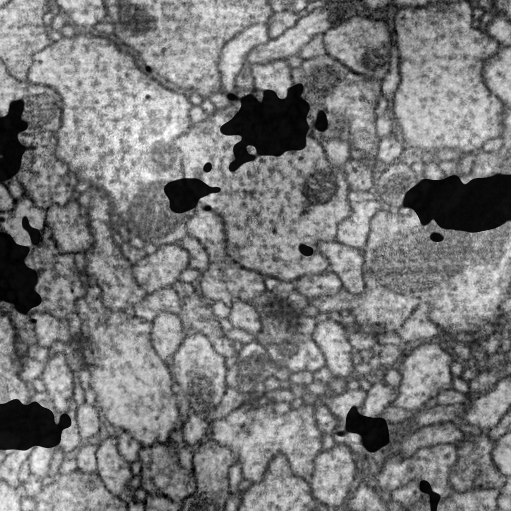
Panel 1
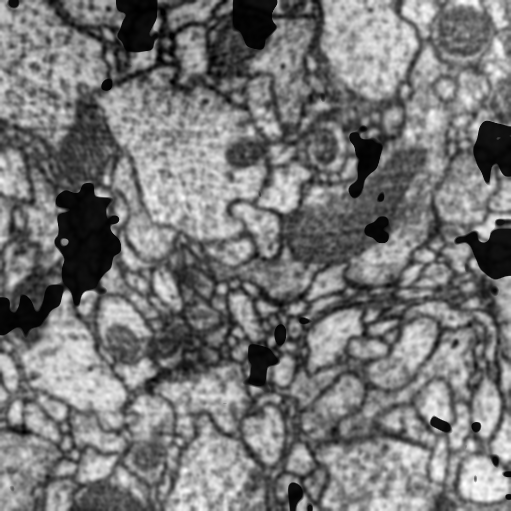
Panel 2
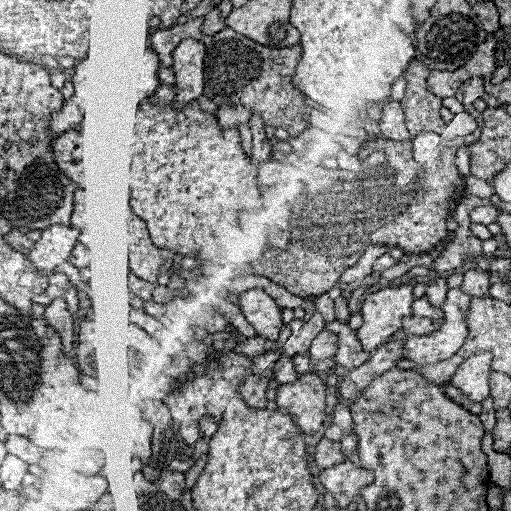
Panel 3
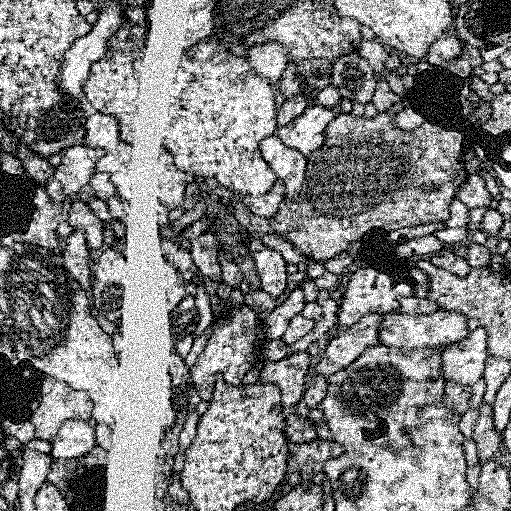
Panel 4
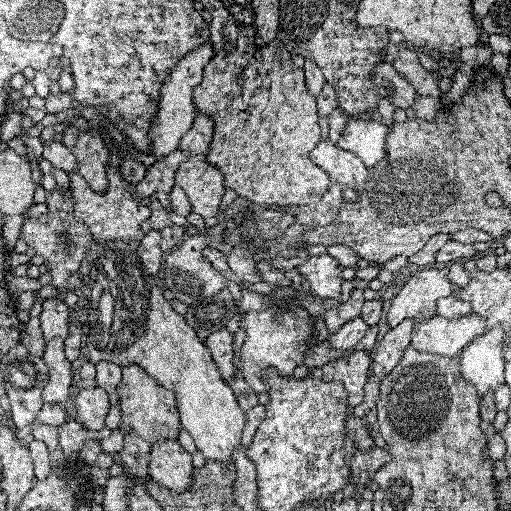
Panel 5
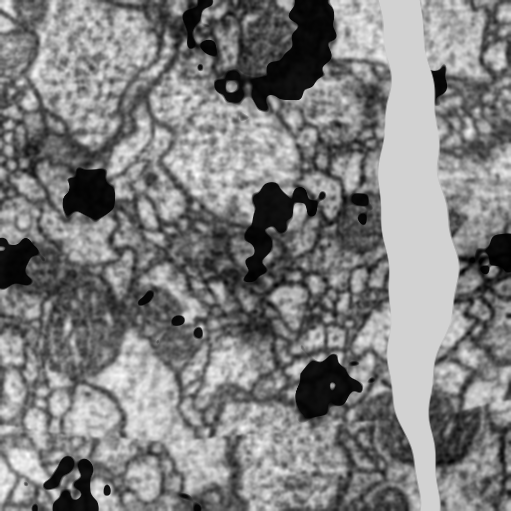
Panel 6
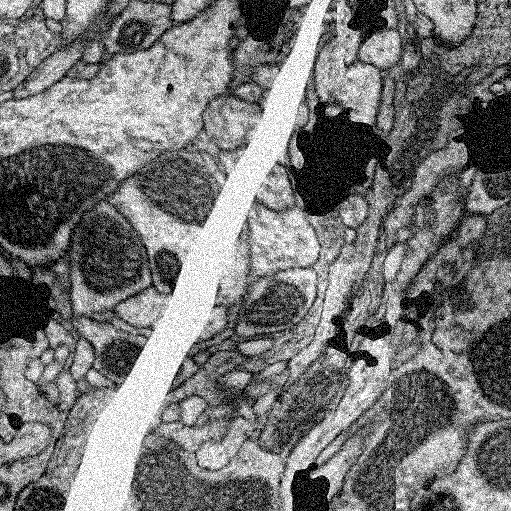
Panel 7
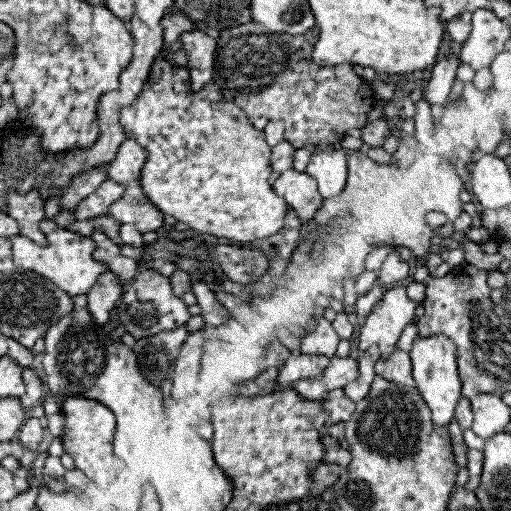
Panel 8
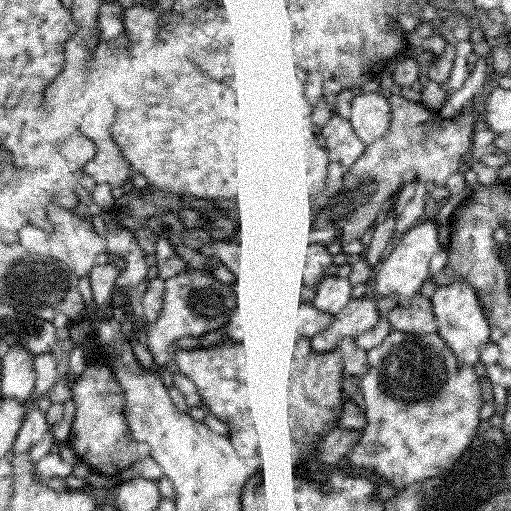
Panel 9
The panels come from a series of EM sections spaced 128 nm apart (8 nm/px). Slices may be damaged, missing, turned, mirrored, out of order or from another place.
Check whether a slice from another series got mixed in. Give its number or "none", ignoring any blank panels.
7

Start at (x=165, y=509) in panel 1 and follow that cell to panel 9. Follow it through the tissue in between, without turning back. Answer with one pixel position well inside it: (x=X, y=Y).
(x=138, y=496)

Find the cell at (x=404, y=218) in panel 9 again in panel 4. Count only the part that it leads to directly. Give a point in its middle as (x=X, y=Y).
(x=420, y=246)

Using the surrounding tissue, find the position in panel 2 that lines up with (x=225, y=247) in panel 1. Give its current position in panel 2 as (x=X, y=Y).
(x=145, y=198)

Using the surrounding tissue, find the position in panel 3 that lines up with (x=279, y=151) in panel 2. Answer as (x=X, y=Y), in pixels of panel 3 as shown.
(x=276, y=164)

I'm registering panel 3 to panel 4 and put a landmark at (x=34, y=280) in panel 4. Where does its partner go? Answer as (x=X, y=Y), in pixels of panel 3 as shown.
(x=11, y=345)

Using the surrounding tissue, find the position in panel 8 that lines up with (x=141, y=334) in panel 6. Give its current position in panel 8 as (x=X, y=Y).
(x=129, y=346)

